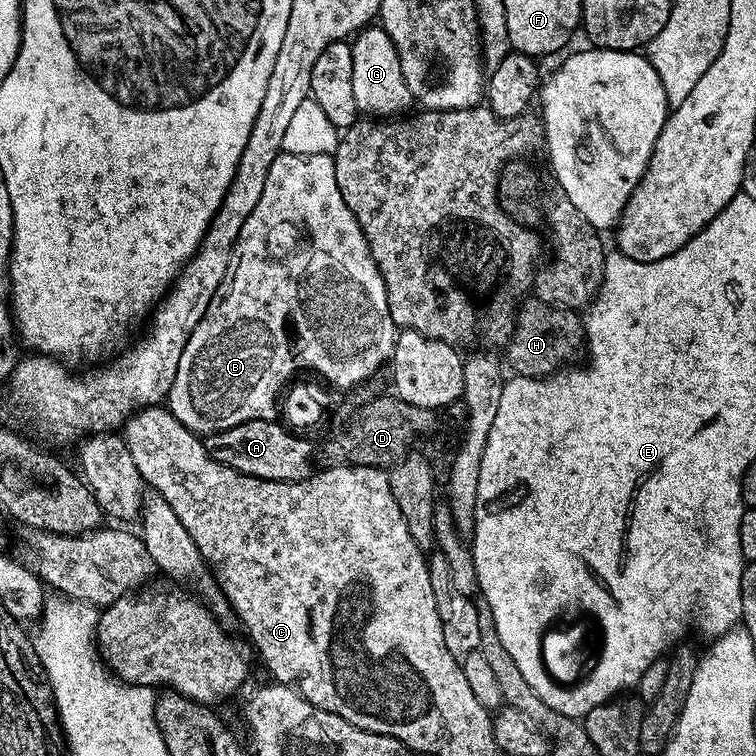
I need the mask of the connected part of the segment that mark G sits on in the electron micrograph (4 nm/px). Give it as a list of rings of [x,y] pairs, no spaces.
[[[383,26],[361,28],[351,41],[354,58],[354,102],[357,113],[368,118],[396,118],[409,111],[414,101],[406,78],[402,78],[402,62],[394,42]]]

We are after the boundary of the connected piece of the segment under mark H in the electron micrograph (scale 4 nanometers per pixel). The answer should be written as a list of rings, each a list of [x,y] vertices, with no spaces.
[[[532,298],[516,313],[516,328],[508,339],[506,351],[513,373],[542,377],[550,376],[553,372],[559,372],[565,366],[571,365],[575,361],[572,359],[579,352],[581,355],[584,347],[584,323],[575,311],[541,304],[539,300]]]

